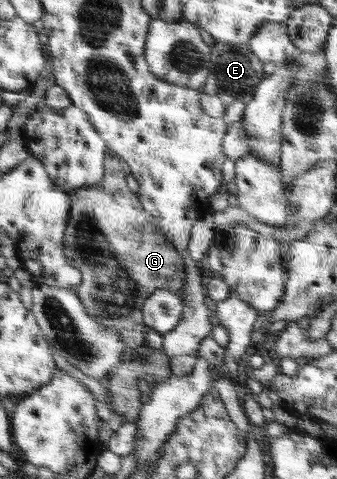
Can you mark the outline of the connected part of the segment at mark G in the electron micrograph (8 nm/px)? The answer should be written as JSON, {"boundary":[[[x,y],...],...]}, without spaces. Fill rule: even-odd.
{"boundary":[[[114,154],[104,157],[103,177],[98,184],[83,186],[70,193],[70,216],[66,221],[63,236],[63,252],[67,264],[81,272],[81,283],[73,286],[86,312],[95,318],[102,326],[119,332],[121,341],[130,351],[145,345],[145,330],[147,328],[142,314],[142,304],[157,290],[167,290],[178,294],[184,286],[185,268],[182,257],[174,249],[171,242],[167,242],[157,225],[157,219],[143,209],[138,195],[126,184],[127,168],[121,158],[114,158]]]}

